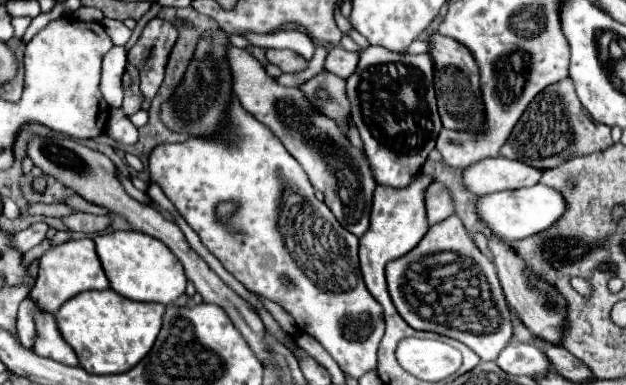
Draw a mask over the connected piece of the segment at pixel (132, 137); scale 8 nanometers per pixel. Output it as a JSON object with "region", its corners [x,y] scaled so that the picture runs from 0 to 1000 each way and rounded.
{"region":[[[192,281],[176,286],[173,343],[176,343],[176,358],[192,374],[217,374],[220,369],[220,338],[204,317],[201,296]]]}

